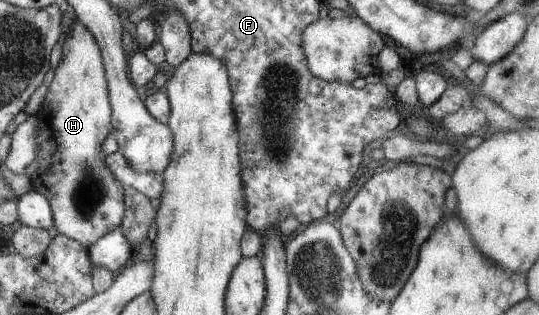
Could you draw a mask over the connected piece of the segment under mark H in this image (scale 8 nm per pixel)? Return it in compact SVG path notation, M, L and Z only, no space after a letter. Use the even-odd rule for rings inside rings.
M72 22L66 40L62 42L62 56L54 68L54 76L47 88L41 108L48 106L48 112L38 120L36 130L35 158L38 166L31 180L34 192L44 196L50 206L52 226L59 234L78 242L81 246L90 247L96 240L121 224L123 216L124 186L110 172L104 158L106 154L101 145L107 135L113 131L110 121L111 108L108 99L108 88L100 52L96 42L78 22Z

